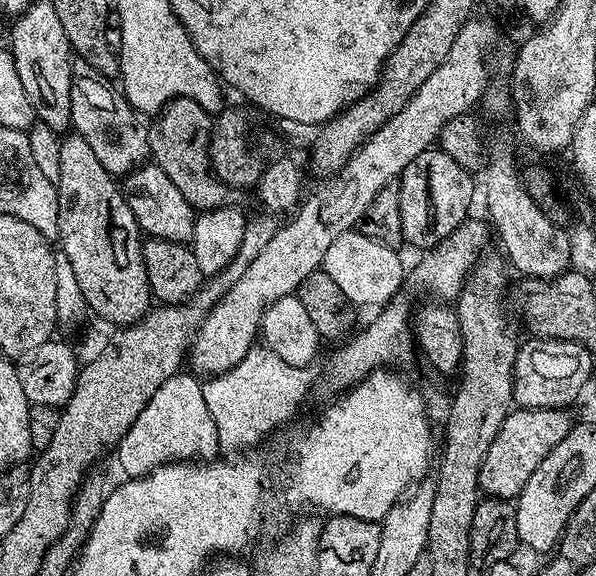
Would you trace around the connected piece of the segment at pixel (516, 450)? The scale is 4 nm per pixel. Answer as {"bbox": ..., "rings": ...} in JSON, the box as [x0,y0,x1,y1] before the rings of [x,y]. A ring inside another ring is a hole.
{"bbox":[479,407,575,500],"rings":[[[522,407],[510,411],[503,421],[499,433],[495,433],[495,441],[491,441],[491,449],[487,449],[487,457],[483,457],[483,465],[479,469],[479,488],[486,496],[495,499],[516,500],[521,494],[523,485],[527,485],[531,473],[539,469],[543,457],[567,437],[567,433],[575,426],[575,419],[569,416],[568,410],[531,409]]]}

